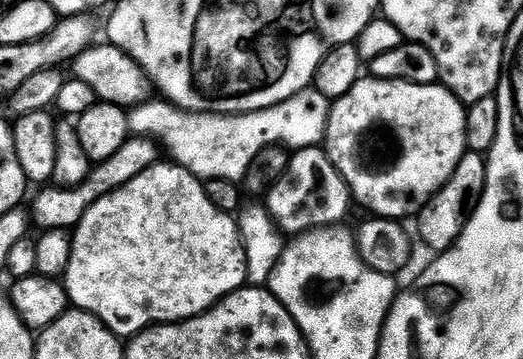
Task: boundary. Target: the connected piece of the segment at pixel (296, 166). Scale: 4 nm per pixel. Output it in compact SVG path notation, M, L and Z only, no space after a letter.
M324 149L297 150L289 162L289 171L269 194L269 214L278 231L304 236L326 228L337 228L349 214L355 194L341 171Z

